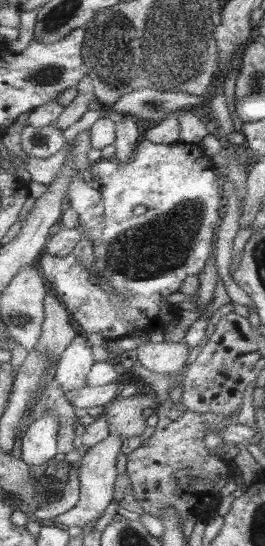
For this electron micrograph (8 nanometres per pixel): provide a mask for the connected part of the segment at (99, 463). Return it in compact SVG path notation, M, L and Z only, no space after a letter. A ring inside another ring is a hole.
M110 433L107 439L101 441L96 447L89 449L81 457L80 470L80 485L81 498L78 504L65 514L55 518L56 522L70 526L83 527L89 522L93 522L95 518L99 518L105 508L113 502L115 498L115 484L117 484L117 469L123 465L121 456L121 448L123 448L123 439L117 433Z

